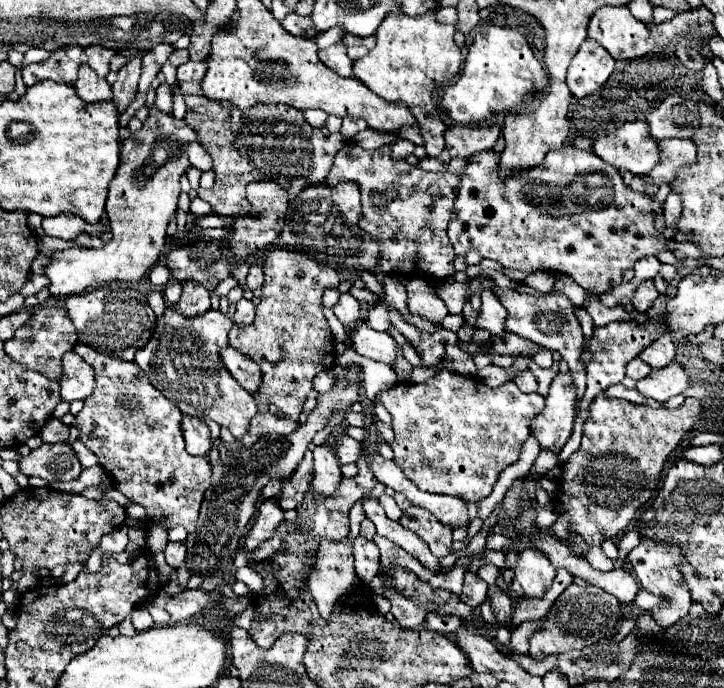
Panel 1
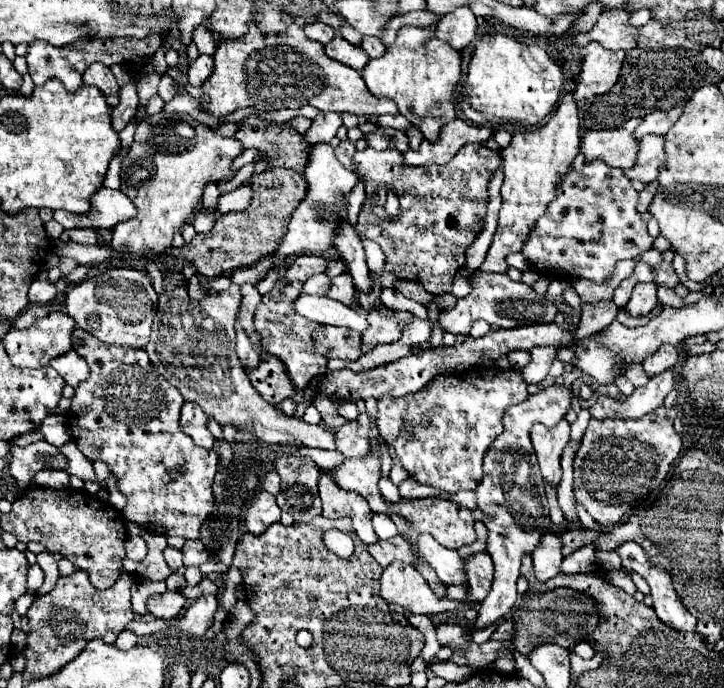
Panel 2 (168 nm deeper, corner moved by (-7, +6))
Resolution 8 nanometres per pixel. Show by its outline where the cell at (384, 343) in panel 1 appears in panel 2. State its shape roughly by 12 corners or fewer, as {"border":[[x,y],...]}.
{"border":[[301,294],[295,310],[319,324],[365,334],[367,318],[341,302]]}

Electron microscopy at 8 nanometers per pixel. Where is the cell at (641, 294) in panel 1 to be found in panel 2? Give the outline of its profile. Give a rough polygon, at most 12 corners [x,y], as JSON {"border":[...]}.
{"border":[[637,284],[625,308],[645,316],[657,306],[657,286]]}

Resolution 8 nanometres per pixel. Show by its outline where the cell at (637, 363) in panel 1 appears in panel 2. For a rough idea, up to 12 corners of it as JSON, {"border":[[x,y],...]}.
{"border":[[637,362],[625,376],[633,386],[645,386],[649,376],[643,366]]}

